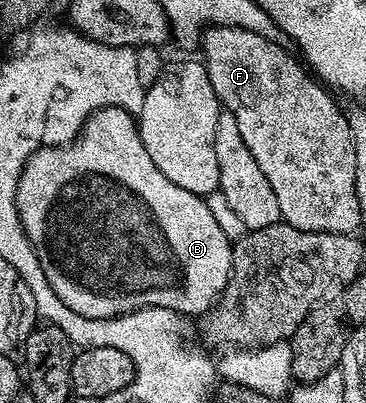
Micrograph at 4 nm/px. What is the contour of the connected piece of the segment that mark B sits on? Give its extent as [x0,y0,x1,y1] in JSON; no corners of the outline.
[16,108,232,320]

